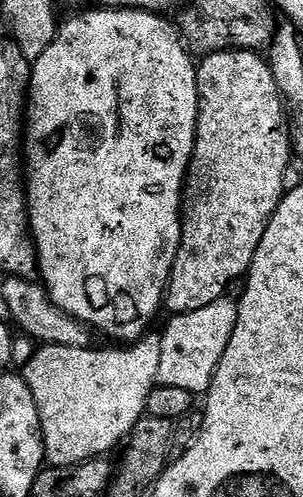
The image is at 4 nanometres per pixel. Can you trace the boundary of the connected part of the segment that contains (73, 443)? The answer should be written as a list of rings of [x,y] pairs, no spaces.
[[[148,333],[134,345],[124,346],[123,351],[95,351],[91,347],[73,349],[43,345],[39,352],[21,371],[24,381],[37,401],[37,409],[43,426],[45,459],[53,467],[73,467],[90,459],[106,456],[119,442],[130,436],[137,421],[144,418],[149,393],[159,382],[157,369],[161,365],[162,334]]]

